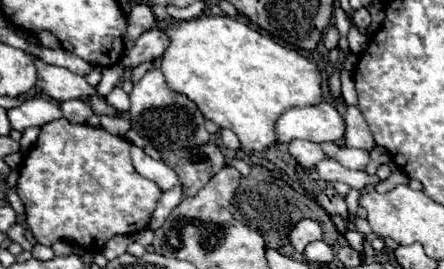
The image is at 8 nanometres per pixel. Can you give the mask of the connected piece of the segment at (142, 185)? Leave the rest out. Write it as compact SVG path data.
M53 120L41 126L35 148L25 156L17 194L25 204L27 226L39 244L53 246L57 240L65 240L81 246L87 252L101 252L105 244L115 236L129 236L149 226L149 218L161 198L161 190L151 180L143 178L131 162L131 144L123 136L113 136L105 128L93 128L85 124L71 124L69 120Z

